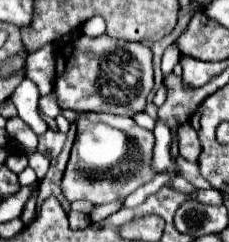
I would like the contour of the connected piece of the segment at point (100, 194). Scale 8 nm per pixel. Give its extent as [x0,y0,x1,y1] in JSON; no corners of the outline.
[61,116,155,204]

